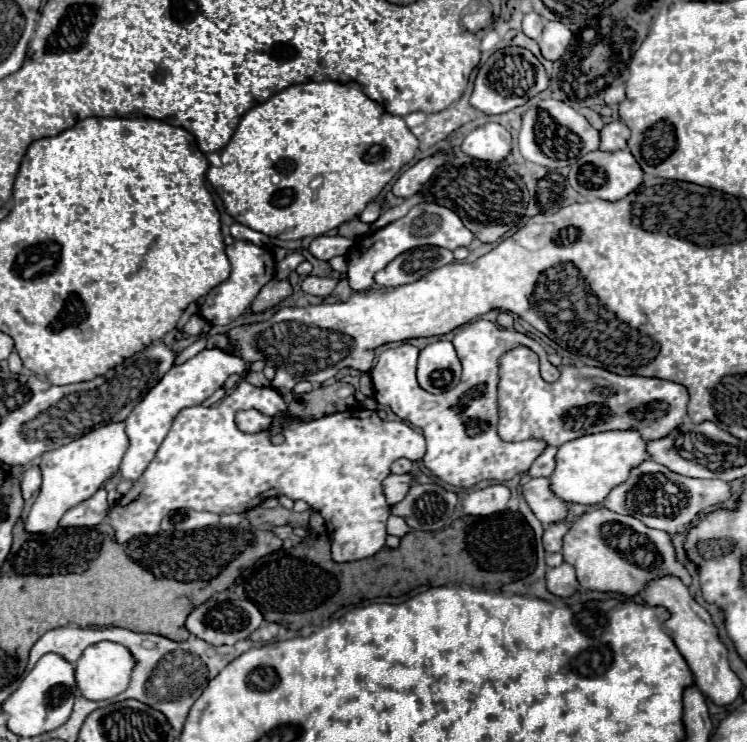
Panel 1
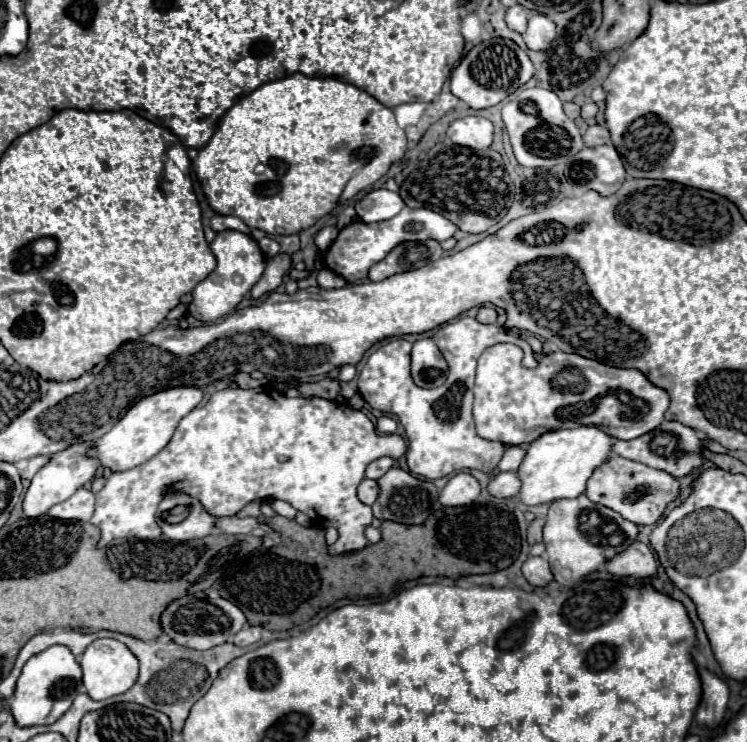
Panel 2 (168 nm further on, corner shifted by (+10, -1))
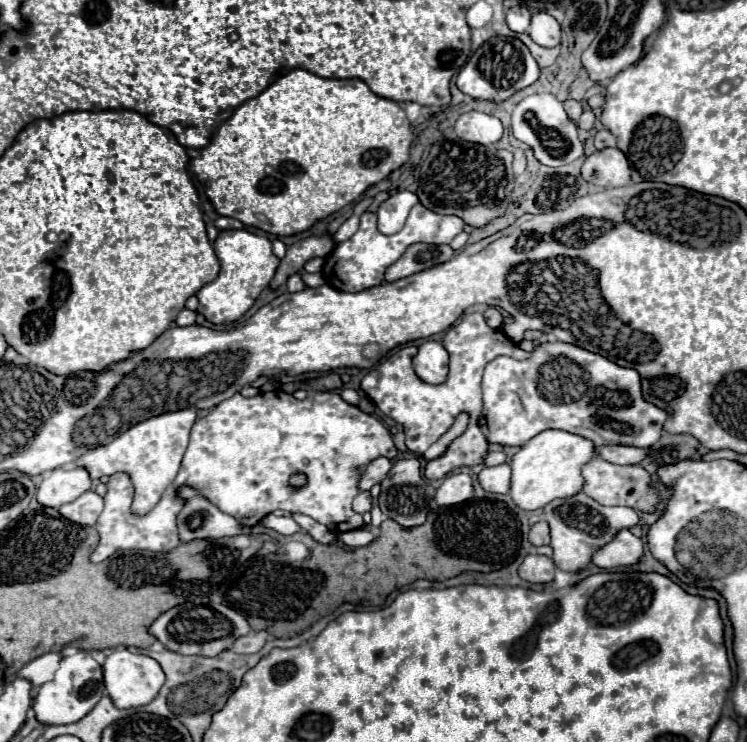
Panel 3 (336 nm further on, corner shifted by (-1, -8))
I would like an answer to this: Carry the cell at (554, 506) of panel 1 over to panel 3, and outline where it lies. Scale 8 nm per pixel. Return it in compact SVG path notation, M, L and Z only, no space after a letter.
M499 464L499 466L485 466L479 474L479 484L487 492L497 492L497 494L507 494L509 484L511 484L511 468L509 464Z

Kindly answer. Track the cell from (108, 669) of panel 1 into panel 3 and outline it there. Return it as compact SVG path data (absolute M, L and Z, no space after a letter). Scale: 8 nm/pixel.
M129 648L111 650L103 664L103 670L105 670L105 688L117 708L145 706L159 694L159 688L165 684L165 674L161 670L161 664L149 656L129 652Z

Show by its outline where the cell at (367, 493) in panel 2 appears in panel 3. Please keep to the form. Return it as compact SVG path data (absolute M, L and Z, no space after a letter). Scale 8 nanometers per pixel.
M359 492L355 496L355 500L353 500L353 508L355 508L357 514L369 512L371 510L371 496L369 496L369 492Z

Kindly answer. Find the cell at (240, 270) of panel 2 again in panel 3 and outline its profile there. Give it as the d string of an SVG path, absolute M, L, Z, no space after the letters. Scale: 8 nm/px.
M245 228L221 230L213 242L213 248L221 262L221 270L213 282L205 284L197 292L197 300L199 300L197 310L211 324L231 324L231 322L239 320L253 306L257 296L269 286L269 282L279 266L279 258L273 254L269 238L247 232Z

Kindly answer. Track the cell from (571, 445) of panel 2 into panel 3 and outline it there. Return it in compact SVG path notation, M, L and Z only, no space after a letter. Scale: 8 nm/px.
M543 430L523 444L509 460L511 498L523 510L537 510L555 498L569 498L583 488L581 466L593 458L593 442L565 430Z

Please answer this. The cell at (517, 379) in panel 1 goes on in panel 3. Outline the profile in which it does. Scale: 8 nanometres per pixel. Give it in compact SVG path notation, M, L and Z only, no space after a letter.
M543 342L537 344L527 360L515 360L509 356L499 356L485 366L483 382L483 434L489 442L501 446L523 446L535 434L557 428L557 430L577 430L587 428L599 434L609 444L623 444L635 448L651 448L663 434L663 422L667 420L667 412L649 404L641 396L641 378L633 368L617 366L615 362L599 356L595 352L587 352L575 344Z

